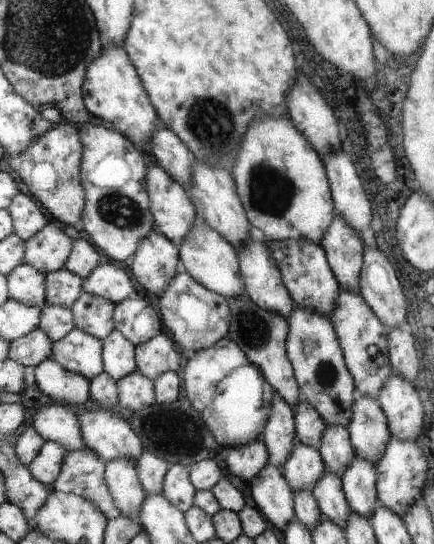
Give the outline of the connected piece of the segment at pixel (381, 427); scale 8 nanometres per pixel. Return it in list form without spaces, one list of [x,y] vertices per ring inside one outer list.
[[[356,396],[354,417],[350,422],[350,441],[359,458],[366,458],[375,465],[382,460],[391,442],[389,423],[378,401]]]

